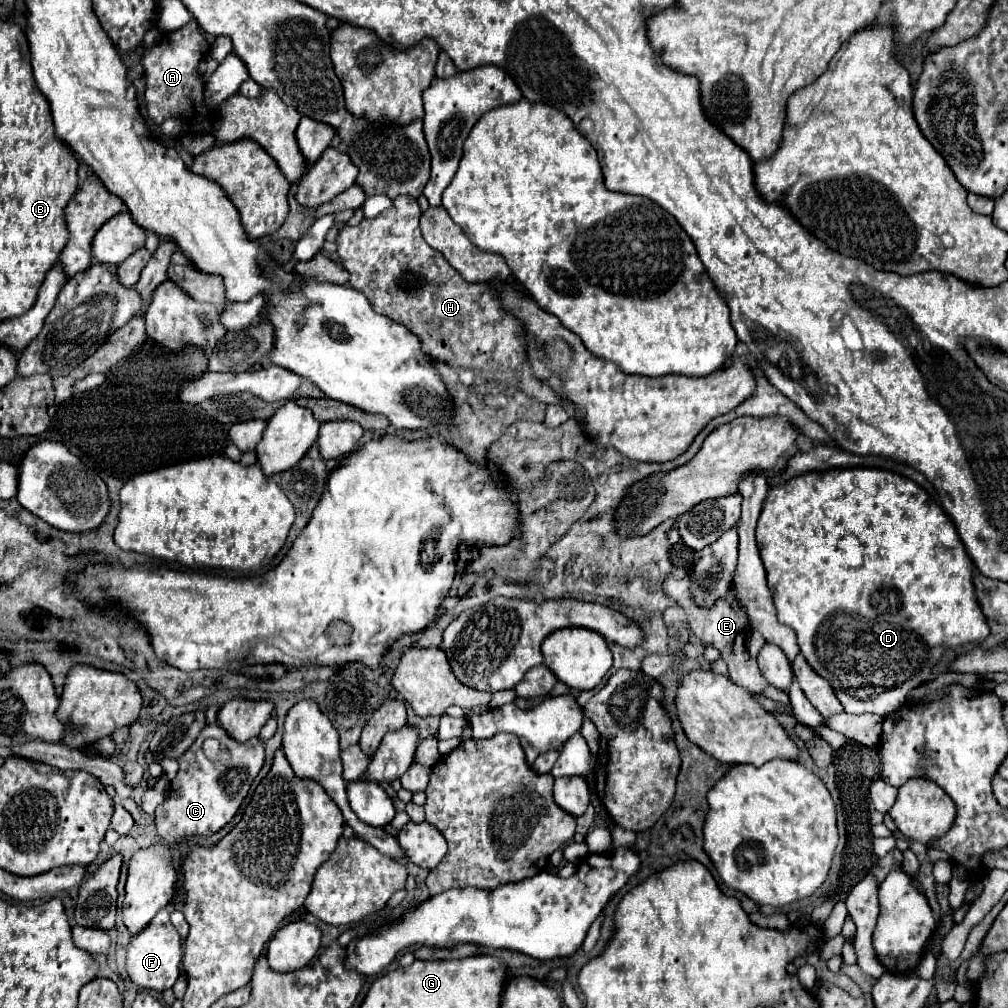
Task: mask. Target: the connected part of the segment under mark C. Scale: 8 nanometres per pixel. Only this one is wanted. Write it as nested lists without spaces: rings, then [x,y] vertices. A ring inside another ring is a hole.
[[[217,723],[205,727],[201,735],[195,739],[195,743],[185,751],[179,759],[179,771],[175,779],[171,781],[171,797],[161,803],[155,811],[155,827],[159,837],[169,843],[177,845],[183,839],[193,839],[193,837],[211,837],[217,831],[221,831],[239,811],[241,803],[245,801],[251,783],[255,781],[257,773],[261,771],[265,763],[265,749],[263,743],[253,737],[247,743],[239,743],[231,739]],[[207,737],[217,739],[227,751],[229,751],[229,763],[223,765],[219,761],[209,761],[201,749],[203,741]]]

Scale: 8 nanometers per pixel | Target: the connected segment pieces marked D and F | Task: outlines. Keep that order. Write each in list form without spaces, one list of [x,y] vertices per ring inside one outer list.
[[[835,467],[829,471],[809,471],[809,475],[787,479],[777,487],[769,487],[767,493],[769,496],[762,503],[763,511],[757,521],[756,546],[763,555],[768,588],[773,593],[774,606],[777,607],[778,623],[783,623],[796,645],[799,643],[797,646],[805,655],[807,663],[831,683],[841,705],[845,707],[845,713],[860,716],[861,713],[868,712],[885,717],[887,713],[899,709],[901,703],[905,703],[905,697],[911,689],[931,679],[933,667],[937,667],[945,655],[957,653],[967,645],[979,645],[989,635],[989,627],[975,599],[973,561],[969,559],[965,545],[961,543],[957,529],[953,527],[949,517],[913,479],[877,467]]]
[[[161,909],[153,921],[135,937],[131,937],[131,943],[127,947],[127,973],[131,981],[143,989],[149,991],[165,991],[171,989],[181,973],[181,937],[177,929],[171,925],[169,911]]]

